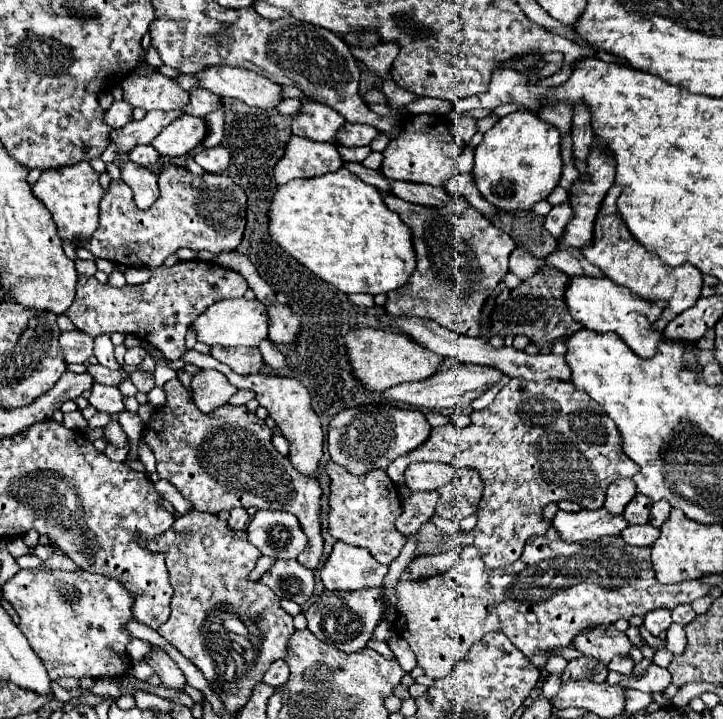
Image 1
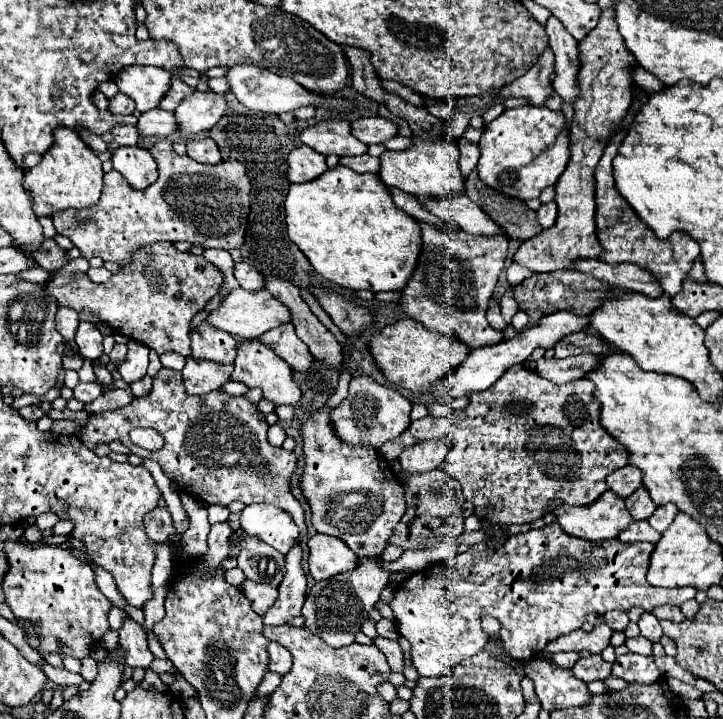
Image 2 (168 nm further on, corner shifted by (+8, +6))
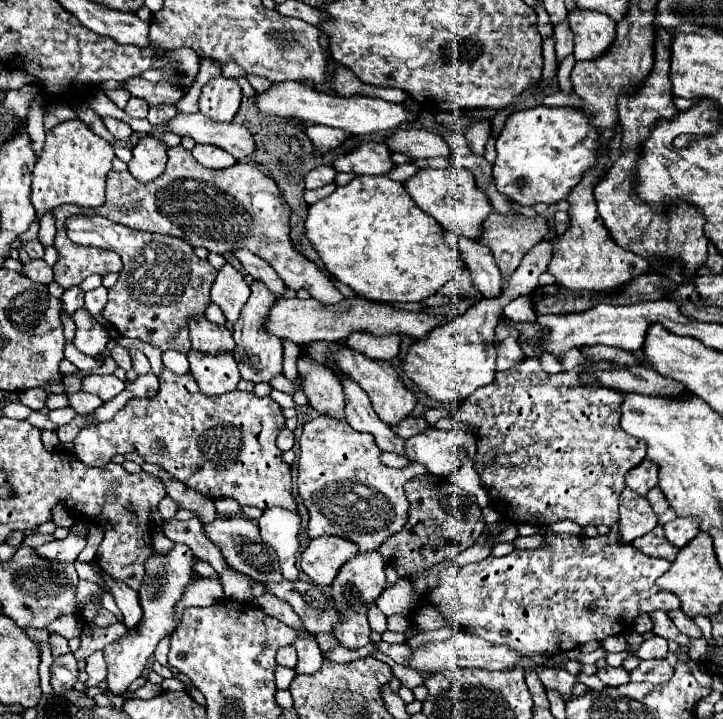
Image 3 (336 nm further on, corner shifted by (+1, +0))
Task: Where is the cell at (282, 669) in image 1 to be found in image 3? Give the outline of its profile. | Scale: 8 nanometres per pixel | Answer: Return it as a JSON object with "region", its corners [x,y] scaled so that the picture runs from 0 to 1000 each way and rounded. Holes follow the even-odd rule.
{"region":[[[397,897],[397,900],[389,900],[386,905],[383,905],[383,922],[386,925],[391,925],[391,928],[408,928],[408,922],[411,922],[411,905],[408,905],[408,900],[405,897]]]}

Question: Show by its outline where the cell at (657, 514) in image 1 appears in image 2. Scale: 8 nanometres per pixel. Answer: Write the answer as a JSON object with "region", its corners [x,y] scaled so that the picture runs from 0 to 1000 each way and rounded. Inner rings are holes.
{"region":[[[929,700],[913,702],[913,705],[902,713],[902,719],[896,722],[896,727],[899,727],[905,736],[910,736],[910,739],[916,741],[918,736],[924,736],[924,730],[929,727],[929,722],[932,722],[932,716],[935,716],[935,713],[938,713],[935,702],[929,702]]]}

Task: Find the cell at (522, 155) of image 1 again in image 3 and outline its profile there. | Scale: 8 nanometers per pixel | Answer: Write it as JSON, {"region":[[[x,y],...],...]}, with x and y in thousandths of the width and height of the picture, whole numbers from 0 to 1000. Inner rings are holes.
{"region":[[[748,146],[748,149],[723,152],[723,154],[710,157],[701,166],[698,179],[685,199],[687,224],[682,229],[682,246],[687,255],[687,266],[721,285],[743,285],[743,282],[765,285],[765,282],[781,277],[790,268],[790,263],[804,252],[804,246],[828,229],[831,182],[823,179],[815,168],[817,166],[812,157],[806,157],[804,152],[793,152],[793,149]]]}

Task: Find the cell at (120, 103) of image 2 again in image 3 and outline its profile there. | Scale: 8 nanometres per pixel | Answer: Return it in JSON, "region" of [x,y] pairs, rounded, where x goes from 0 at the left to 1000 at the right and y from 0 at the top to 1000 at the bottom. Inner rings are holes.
{"region":[[[181,135],[178,143],[176,143],[176,149],[173,149],[173,157],[176,157],[178,163],[201,166],[201,163],[203,163],[203,152],[206,152],[203,140],[198,140],[198,138],[192,138],[192,135]]]}

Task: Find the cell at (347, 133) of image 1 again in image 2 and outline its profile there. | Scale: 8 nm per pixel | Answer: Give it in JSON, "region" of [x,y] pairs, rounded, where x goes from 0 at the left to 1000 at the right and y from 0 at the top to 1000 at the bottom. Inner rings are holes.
{"region":[[[501,163],[487,168],[487,188],[512,202],[512,199],[531,199],[534,193],[548,188],[548,174],[531,163]]]}

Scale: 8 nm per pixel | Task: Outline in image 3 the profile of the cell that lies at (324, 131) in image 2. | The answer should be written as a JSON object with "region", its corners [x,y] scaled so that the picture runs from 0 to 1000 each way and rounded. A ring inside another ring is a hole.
{"region":[[[502,199],[463,224],[466,238],[491,243],[535,243],[546,227],[541,224],[541,207],[530,199]]]}

